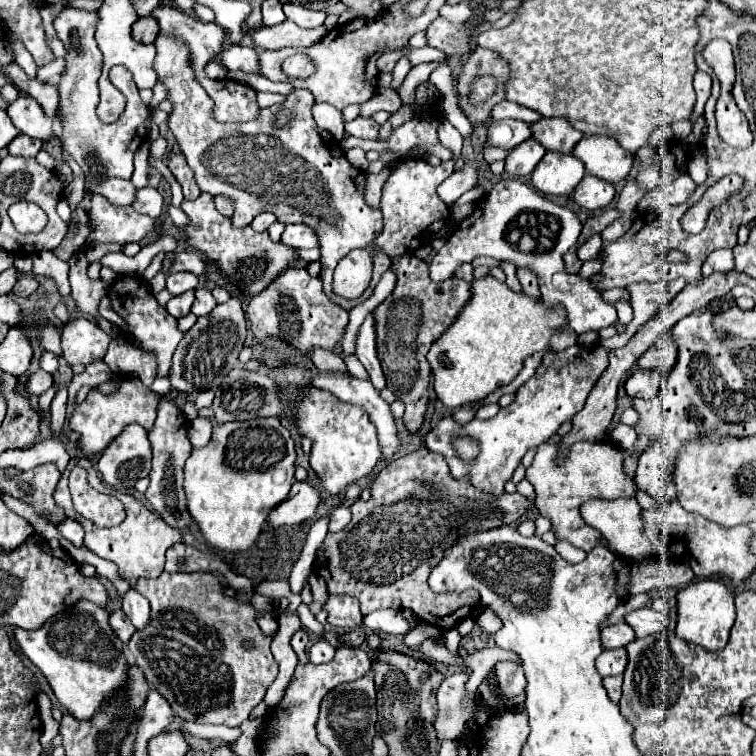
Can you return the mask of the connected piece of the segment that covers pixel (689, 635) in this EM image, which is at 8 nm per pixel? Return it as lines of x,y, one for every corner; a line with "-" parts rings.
709,578
701,580
695,584
689,584
685,590
677,594
677,628
675,636
689,642
697,644
709,652
719,652
725,648
725,642
729,640
729,630
735,622
735,590
721,582
719,578

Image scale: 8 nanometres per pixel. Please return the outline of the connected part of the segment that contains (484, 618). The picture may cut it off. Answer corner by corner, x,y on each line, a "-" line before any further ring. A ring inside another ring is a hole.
483,610
479,616
477,616
477,624
487,630
489,634
495,634
499,628
501,628
501,620
491,612
491,610

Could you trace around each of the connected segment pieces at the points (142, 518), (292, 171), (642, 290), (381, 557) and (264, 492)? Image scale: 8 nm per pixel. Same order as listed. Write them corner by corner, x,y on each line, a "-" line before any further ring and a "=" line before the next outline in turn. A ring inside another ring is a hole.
75,458
75,460
69,462
65,474
61,476
61,482
57,484
55,498
57,498
57,504
65,508
65,512
69,514
69,518
75,518
75,520
79,520
79,522
85,526
85,532
87,532
87,534
85,534
85,546
87,546
93,554
97,554
99,558
105,558
105,560
113,562
113,564
117,566
117,574
119,574
123,580
129,580
129,582
131,582
131,580
137,580
137,578
159,578
159,574
163,572
163,566
165,566
165,552
167,552
173,544
183,542
181,532
173,530
171,526
165,526
165,522
161,522
161,518
157,518
153,512
149,512
139,500
135,500
135,498
129,496
129,494
121,494
121,492
113,490
111,486
105,486
105,482
99,478
95,466
93,466
89,460
85,460
85,458
-
77,464
81,464
81,466
87,470
87,474
89,474
89,484
91,484
95,490
99,490
99,492
103,492
103,494
109,494
109,496
115,496
115,498
119,498
119,500
123,502
125,512
127,512
127,518
125,518
119,526
115,526
115,528
99,528
99,526
95,526
91,520
83,518
83,516
73,508
71,492
69,492
69,486
67,486
67,478
69,478
69,472
71,472
73,466
77,466
=
159,36
157,42
157,56
153,62
153,68
157,72
159,82
167,90
167,100
173,104
173,110
169,114
167,126
177,138
177,144
195,172
195,180
201,188
201,192
209,192
213,196
227,194
235,202
235,214
233,214
233,226
245,228
257,214
261,212
273,212
279,222
283,224
307,224
317,230
319,244
321,244
321,280
323,280
323,292
329,296
331,282
333,282
333,270
339,264
343,256
347,256
355,248
369,248
375,244
377,234
383,230
383,214
377,208
371,208
365,198
365,172
355,168
347,158
345,152
337,146
333,136
319,128
311,116
313,106
313,94
309,90
295,90
287,96
283,104
275,104
271,108
261,110
261,118
245,124
219,124
211,118
213,102
209,102
209,96
201,86
195,82
193,72
189,70
189,52
185,50
185,44
177,38
165,38
-
281,110
291,110
293,120
283,126
275,128
275,116
=
681,280
675,282
657,282
657,284
649,284
649,282
639,282
627,288
631,294
631,308
633,308
633,322
629,326
625,326
623,334
617,334
609,340
601,340
601,346
605,346
607,350
613,348
621,348
629,342
629,338
635,334
635,330
639,330
639,326
643,326
657,310
661,304
671,302
679,290
681,290
=
419,448
403,458
397,458
385,466
385,470
375,476
371,482
371,498
367,502
355,500
353,502
353,520
351,524
341,530
339,534
327,534
325,542
317,550
317,576
327,582
329,594
347,594
361,602
361,612
367,616
379,608
391,610
411,610
419,620
437,626
441,630
455,628
461,618
469,616
475,606
479,606
481,596
477,590
449,592
449,594
435,594
429,584
429,570
441,560
441,554
457,540
461,534
481,532
489,528
497,528
503,524
513,524
525,514
525,498
521,494
501,494
495,498
493,494
481,494
477,488
471,486
467,478
455,480
449,474
449,466
445,458
437,452
427,448
-
421,480
429,480
433,488
421,486
-
459,612
459,622
451,620
453,614
=
277,416
215,424
211,442
203,448
193,448
191,456
187,458
185,482
183,482
187,494
187,508
197,526
201,528
205,540
213,548
229,552
249,550
255,544
269,512
287,498
293,484
293,472
295,472
295,444
289,430
281,426

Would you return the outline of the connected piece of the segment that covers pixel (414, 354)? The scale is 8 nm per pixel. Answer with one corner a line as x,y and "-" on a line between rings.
413,254
393,258
393,268
397,272
397,286
393,294
379,304
379,314
373,314
377,322
377,350
387,388
405,404
403,424
411,434
417,434
429,404
429,362
425,356
431,344
455,322
463,306
469,302
471,284
455,276
443,282
433,282
429,278
429,264

